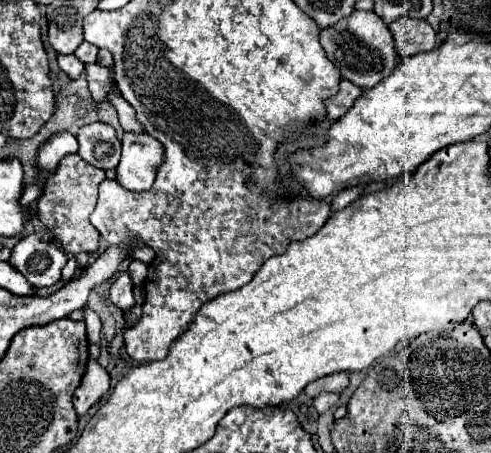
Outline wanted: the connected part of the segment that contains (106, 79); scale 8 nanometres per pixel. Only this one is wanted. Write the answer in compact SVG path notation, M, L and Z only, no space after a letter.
M90 63L90 65L86 65L86 75L88 75L92 99L96 103L108 103L108 95L112 91L112 83L114 83L112 71L106 67L100 67L98 63Z

